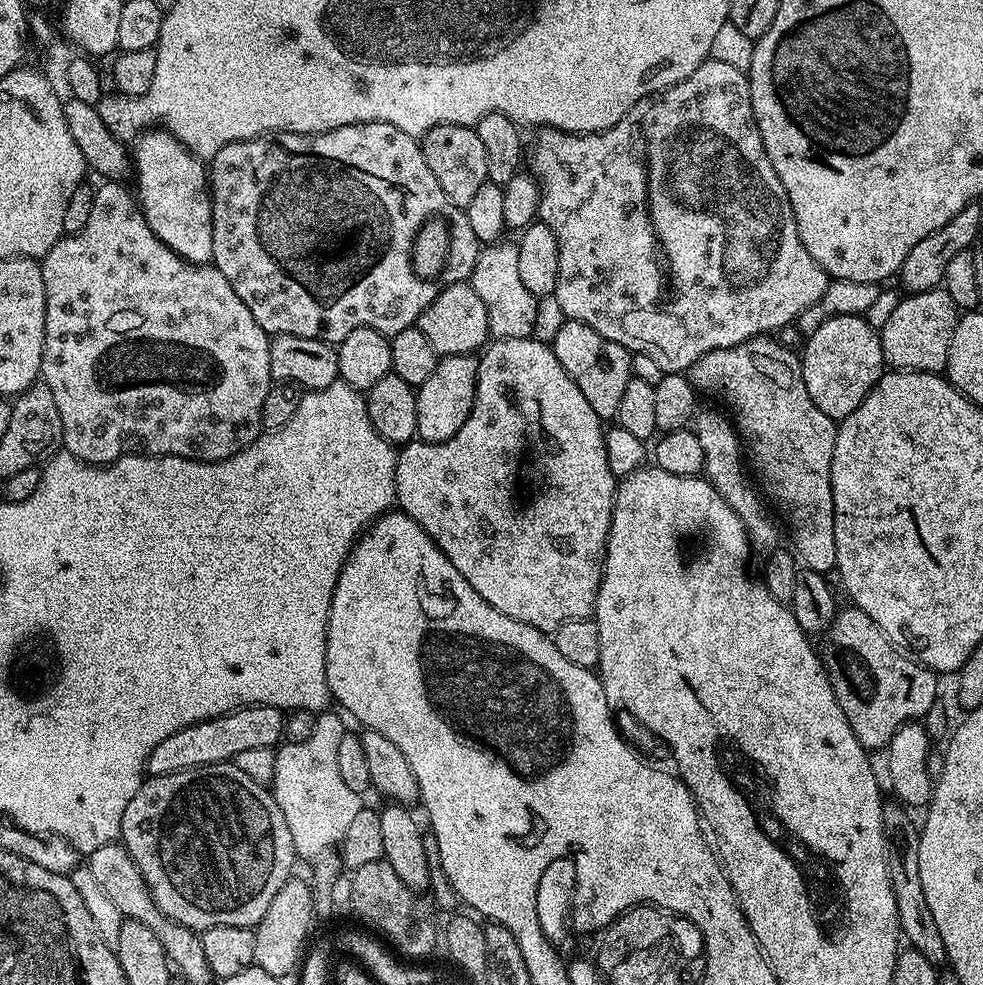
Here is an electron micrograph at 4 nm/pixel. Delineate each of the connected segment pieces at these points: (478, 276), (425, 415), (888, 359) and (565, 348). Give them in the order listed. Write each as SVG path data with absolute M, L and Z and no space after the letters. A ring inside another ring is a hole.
M497 241L485 245L475 260L468 282L483 300L488 318L488 331L493 339L509 340L532 336L538 298L530 293L519 277L517 243Z
M475 355L446 356L436 361L434 374L426 378L416 388L416 405L418 406L418 426L416 436L431 444L441 444L458 430L462 430L462 422L470 418L470 410L474 406L476 397L476 375L478 374L478 360Z
M943 286L905 295L886 326L878 329L885 365L892 370L943 373L948 366L950 338L954 338L957 319L954 298Z
M565 319L551 345L558 362L562 362L562 370L574 378L574 386L582 390L594 414L598 414L601 421L611 421L626 390L626 382L633 378L632 356L628 349L618 346L618 342L610 342L610 338L602 338L598 330L590 330L590 326L570 319Z

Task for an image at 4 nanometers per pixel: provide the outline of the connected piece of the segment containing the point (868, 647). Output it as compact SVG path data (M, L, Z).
M847 607L837 611L828 631L823 633L824 673L858 742L869 750L884 750L903 724L919 721L938 704L938 676L931 668L898 650L861 608Z

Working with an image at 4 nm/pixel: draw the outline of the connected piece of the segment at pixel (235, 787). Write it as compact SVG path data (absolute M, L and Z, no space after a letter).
M234 762L204 764L200 768L187 768L165 776L148 776L141 784L138 794L134 794L134 798L130 798L130 802L122 814L120 840L124 845L124 851L130 854L130 858L134 858L158 910L162 910L162 914L166 918L193 930L203 930L214 926L242 926L255 929L262 914L266 914L266 909L270 907L274 894L278 894L278 890L282 890L282 886L293 875L292 867L298 864L294 842L290 838L290 826L286 826L286 818L282 818L282 810L278 806L278 802L265 785L254 782L254 778L250 778L250 774L242 774L242 770L238 770L238 766Z

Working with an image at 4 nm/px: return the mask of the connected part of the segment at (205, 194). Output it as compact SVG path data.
M145 130L135 137L134 143L136 143L136 149L133 147L130 152L130 164L134 169L134 176L136 172L134 195L137 204L140 205L141 214L144 215L146 222L150 226L150 230L154 232L156 237L159 238L171 252L177 252L177 254L179 254L182 259L188 261L189 264L209 263L212 258L212 198L210 195L210 176L206 171L205 161L193 156L192 151L186 148L178 137L172 135L172 133L167 130Z

